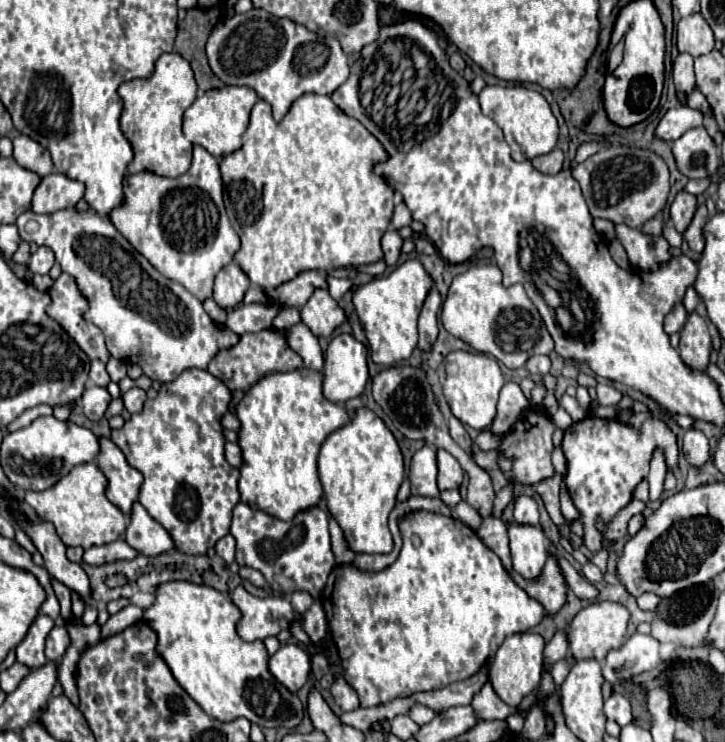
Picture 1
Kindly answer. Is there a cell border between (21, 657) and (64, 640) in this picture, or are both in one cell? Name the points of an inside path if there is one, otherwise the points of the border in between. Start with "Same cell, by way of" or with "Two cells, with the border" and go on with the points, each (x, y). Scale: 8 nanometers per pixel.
Two cells, with the border (49, 660), (45, 654), (45, 642), (48, 638), (48, 633), (50, 633), (50, 631), (55, 626)

